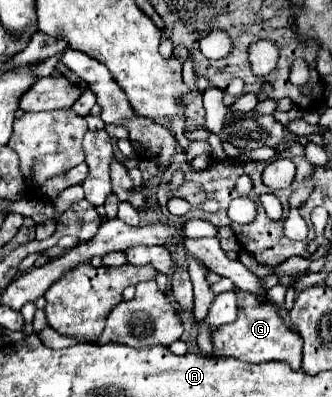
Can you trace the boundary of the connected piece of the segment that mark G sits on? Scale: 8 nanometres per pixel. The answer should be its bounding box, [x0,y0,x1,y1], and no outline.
[212,289,302,371]

